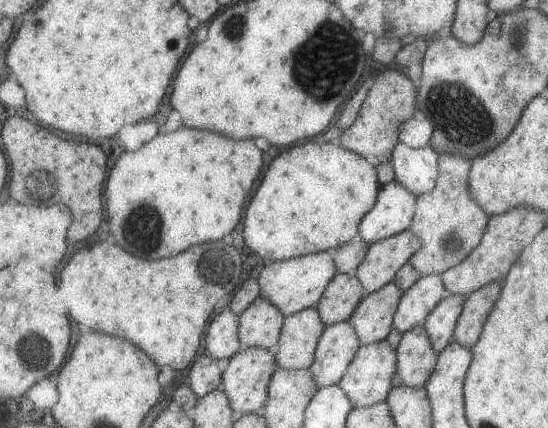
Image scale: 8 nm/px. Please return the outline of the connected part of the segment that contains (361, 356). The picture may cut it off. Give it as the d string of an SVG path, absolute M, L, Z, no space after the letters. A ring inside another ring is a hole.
M388 340L362 345L349 371L339 384L345 388L355 407L369 407L388 400L393 386L398 382L399 350Z

